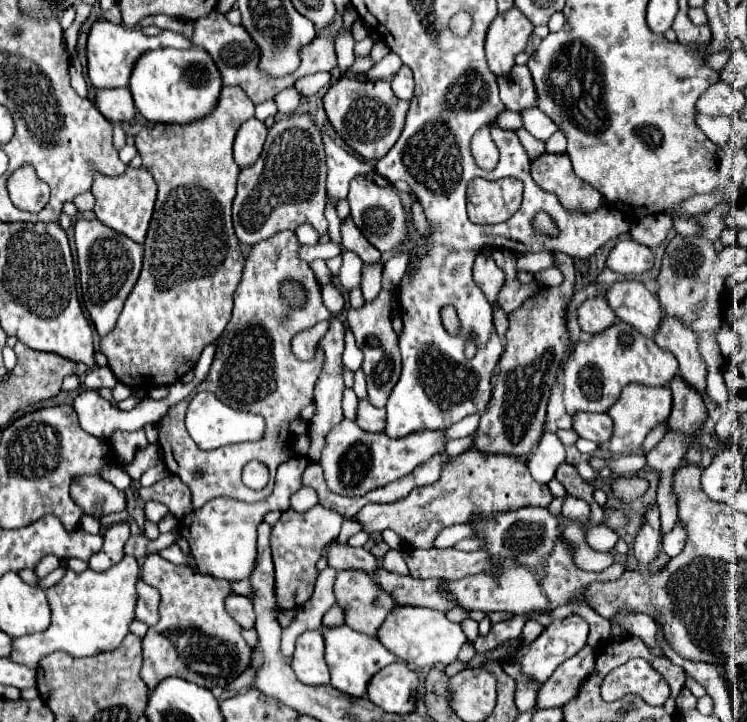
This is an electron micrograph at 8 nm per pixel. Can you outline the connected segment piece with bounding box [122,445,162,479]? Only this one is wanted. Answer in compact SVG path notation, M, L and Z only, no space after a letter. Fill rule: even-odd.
M148 445L146 449L140 449L140 453L136 453L136 459L132 461L132 465L122 465L122 469L126 469L126 473L132 479L140 479L144 471L148 471L152 465L162 461L162 449L160 445Z

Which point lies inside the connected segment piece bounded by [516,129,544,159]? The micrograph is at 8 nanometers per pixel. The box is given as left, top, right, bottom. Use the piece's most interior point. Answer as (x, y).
(534, 148)

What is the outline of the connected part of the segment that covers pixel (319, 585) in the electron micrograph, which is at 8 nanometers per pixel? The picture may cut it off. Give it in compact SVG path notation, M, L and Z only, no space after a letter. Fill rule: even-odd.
M326 567L316 579L312 597L302 605L302 611L296 615L296 619L282 631L282 653L286 657L294 653L294 641L298 639L300 633L322 627L324 613L336 603L334 589L332 589L334 579L336 579L336 571Z

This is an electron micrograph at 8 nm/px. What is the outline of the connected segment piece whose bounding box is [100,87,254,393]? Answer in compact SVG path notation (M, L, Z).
M224 87L222 93L220 93L220 101L214 109L214 113L210 117L206 117L204 121L194 121L194 123L188 123L188 125L148 125L144 127L138 135L136 135L136 149L142 157L142 165L152 173L156 185L158 185L158 199L156 199L156 209L152 213L152 221L150 221L150 227L148 227L148 233L146 233L146 241L144 241L144 263L142 263L142 271L140 271L140 277L132 289L132 293L128 295L128 301L124 303L124 309L118 317L118 323L116 327L112 329L112 333L108 333L102 341L100 341L100 351L108 357L108 367L112 369L112 373L116 375L116 379L124 385L128 385L130 389L134 391L150 391L150 389L156 389L160 385L172 385L176 381L180 381L188 371L194 369L202 349L210 343L214 343L228 319L230 319L230 313L232 313L232 293L240 281L240 275L242 275L242 265L244 265L244 255L242 255L242 249L240 249L240 243L234 235L234 229L232 229L232 219L230 219L230 207L232 207L232 201L234 201L234 195L236 195L236 179L238 179L238 171L240 167L234 163L232 159L232 143L234 143L234 135L238 131L238 127L250 119L254 115L254 103L252 99L238 87Z

